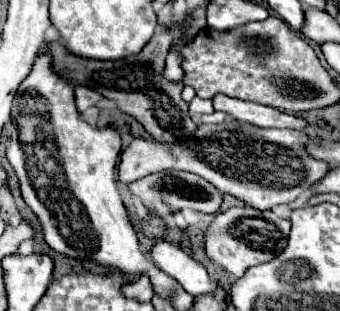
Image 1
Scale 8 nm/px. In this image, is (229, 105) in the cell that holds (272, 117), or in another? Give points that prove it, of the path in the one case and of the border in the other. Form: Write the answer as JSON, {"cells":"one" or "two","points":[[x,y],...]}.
{"cells":"one","points":[[258,117]]}

